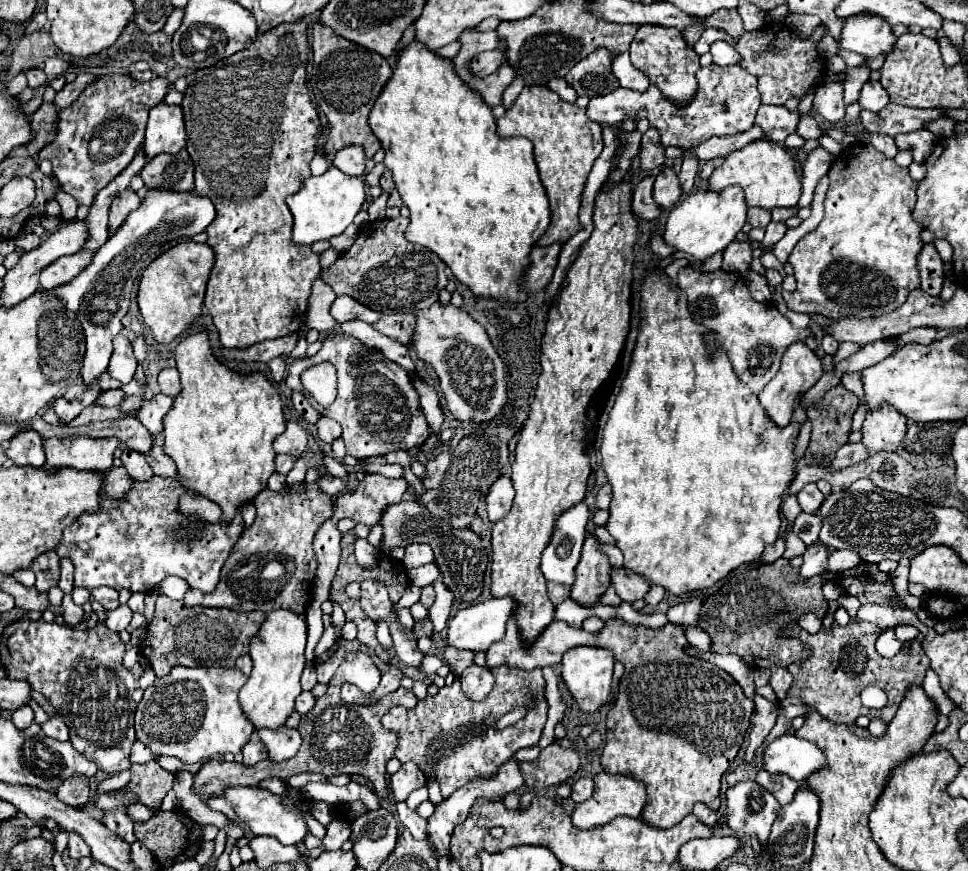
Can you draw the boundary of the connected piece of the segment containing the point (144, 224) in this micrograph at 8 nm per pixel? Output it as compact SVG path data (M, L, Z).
M148 190L142 198L138 210L134 210L124 226L108 238L104 246L100 246L84 274L76 276L72 282L58 286L56 290L44 290L44 298L58 296L66 302L68 310L78 316L86 332L86 356L82 366L82 384L86 390L98 384L98 378L106 372L110 356L112 356L112 340L122 330L122 316L126 316L130 306L132 288L136 276L160 254L178 244L178 238L192 238L198 232L204 232L212 220L216 218L216 210L212 200L206 196L198 196L196 192L176 192L176 190Z

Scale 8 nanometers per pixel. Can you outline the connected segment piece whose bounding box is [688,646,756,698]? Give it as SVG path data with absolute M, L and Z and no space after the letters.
M688 646L688 654L690 656L698 656L702 660L722 668L724 672L728 672L742 686L742 690L744 690L744 694L748 694L748 698L754 698L754 688L756 688L754 686L754 672L752 672L752 668L742 658L738 658L736 654L726 654L726 656L712 654L712 652L698 650L694 646Z

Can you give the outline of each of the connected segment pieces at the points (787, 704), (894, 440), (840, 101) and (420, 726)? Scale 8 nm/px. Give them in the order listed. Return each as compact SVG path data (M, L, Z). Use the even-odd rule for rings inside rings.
M836 622L832 624L830 632L820 630L818 634L808 634L806 630L794 630L794 638L800 638L802 642L808 642L812 646L812 658L804 660L804 662L796 662L792 666L788 666L788 672L792 674L794 682L792 688L788 690L786 700L780 704L780 712L778 712L778 720L776 726L772 728L770 736L766 738L766 742L760 746L758 750L758 758L754 766L748 766L746 762L740 764L734 772L730 772L726 776L728 786L734 786L736 782L748 782L756 778L756 770L762 768L762 752L766 748L768 742L772 742L774 738L786 734L792 728L792 718L796 716L804 716L808 712L808 708L816 708L824 718L832 720L834 724L852 724L856 722L858 716L868 716L868 718L880 718L884 722L890 722L904 698L904 692L908 690L908 686L912 684L922 684L924 674L930 666L928 656L924 654L922 646L918 644L918 640L910 640L910 652L898 652L894 658L884 658L876 652L874 644L878 640L878 636L884 630L878 624L872 622L850 622L848 626L838 626ZM876 684L878 688L882 688L888 696L888 704L882 710L872 710L862 706L860 702L860 692L870 686Z
M884 404L878 410L872 410L866 414L864 426L862 426L862 442L864 446L876 454L880 450L894 450L900 446L904 434L906 434L906 422L900 412L896 412L894 406Z
M842 78L832 80L830 84L822 84L816 88L816 98L814 98L814 108L822 118L828 122L838 122L844 118L844 86Z
M498 666L492 668L492 674L496 678L496 684L482 702L466 698L460 688L460 680L456 678L452 686L440 688L434 698L424 698L414 708L390 708L382 716L382 726L394 730L400 738L396 758L402 764L416 762L428 778L436 778L444 798L476 778L496 776L498 768L506 760L510 760L520 748L536 746L540 742L548 714L546 680L542 676L542 670L534 668L526 672L510 666ZM524 696L540 696L544 700L540 700L540 708L528 708L526 716L516 724L498 730L498 718L512 712L516 706L526 704Z

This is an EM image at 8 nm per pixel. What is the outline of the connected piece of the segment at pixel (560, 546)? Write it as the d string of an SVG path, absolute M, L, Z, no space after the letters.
M580 502L558 518L550 544L542 552L540 568L546 580L568 586L574 584L574 570L580 560L580 548L586 538L588 516L590 514L586 502Z

